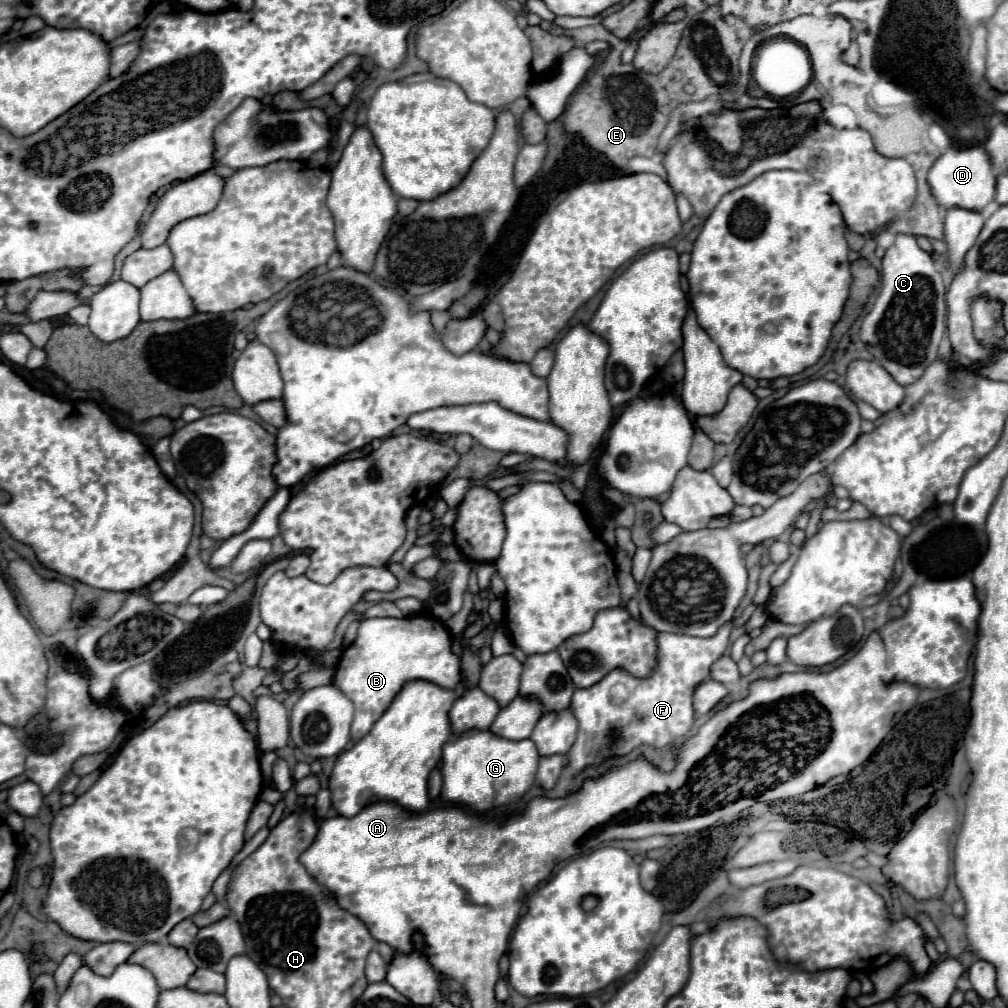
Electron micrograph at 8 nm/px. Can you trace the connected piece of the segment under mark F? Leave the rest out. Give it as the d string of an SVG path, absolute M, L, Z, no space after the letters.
M728 621L714 637L706 639L680 633L660 633L658 667L652 677L636 679L622 669L614 669L594 687L576 689L570 709L578 719L578 737L566 755L568 765L578 773L590 763L600 763L614 755L626 755L638 745L666 747L684 737L694 723L692 691L708 679L712 661L726 653L732 625L734 621Z

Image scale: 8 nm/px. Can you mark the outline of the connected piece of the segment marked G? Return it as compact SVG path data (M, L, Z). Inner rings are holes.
M468 729L456 739L444 743L442 757L442 797L454 803L468 805L476 811L488 811L522 797L534 783L538 769L538 749L530 739L510 741L492 731Z

